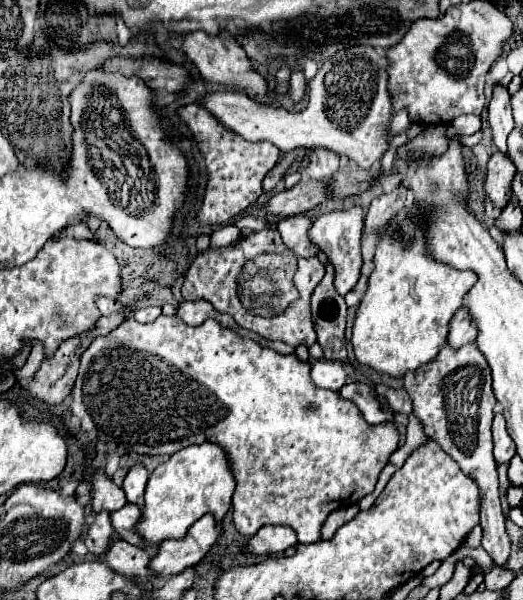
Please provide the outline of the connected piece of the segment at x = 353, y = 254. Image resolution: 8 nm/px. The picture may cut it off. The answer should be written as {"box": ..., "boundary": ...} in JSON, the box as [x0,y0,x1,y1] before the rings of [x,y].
{"box":[307,206,363,296],"boundary":[[[359,206],[345,212],[329,212],[313,222],[307,236],[313,246],[317,246],[323,254],[327,254],[329,262],[335,268],[335,286],[341,296],[345,296],[359,280],[361,270],[361,232],[363,232],[363,210]]]}

